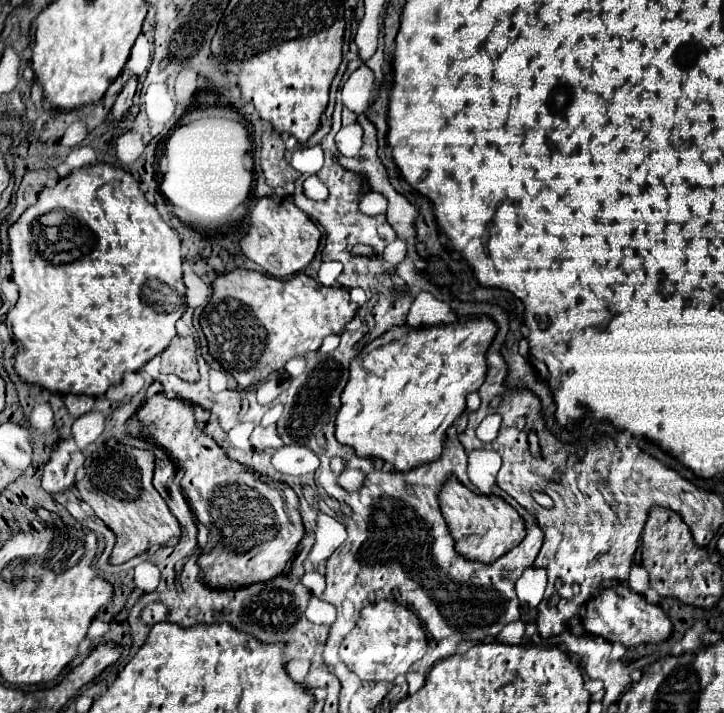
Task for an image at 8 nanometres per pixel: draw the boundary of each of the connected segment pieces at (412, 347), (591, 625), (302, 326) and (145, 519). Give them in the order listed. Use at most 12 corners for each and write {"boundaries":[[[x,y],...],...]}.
{"boundaries":[[[395,326],[351,360],[337,442],[435,462],[497,326]],[[623,584],[587,602],[589,634],[661,644],[671,618]],[[237,268],[199,324],[239,388],[341,334],[345,288]],[[119,446],[75,484],[123,564],[179,542],[153,452]]]}

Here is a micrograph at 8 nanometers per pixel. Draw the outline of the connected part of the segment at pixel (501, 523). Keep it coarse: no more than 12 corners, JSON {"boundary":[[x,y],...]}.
{"boundary":[[453,476],[439,504],[455,550],[491,564],[525,538],[503,498]]}

